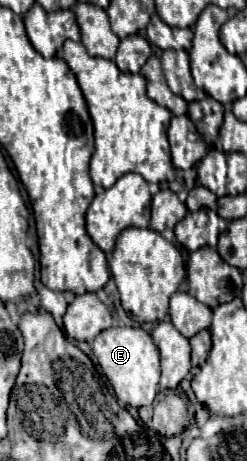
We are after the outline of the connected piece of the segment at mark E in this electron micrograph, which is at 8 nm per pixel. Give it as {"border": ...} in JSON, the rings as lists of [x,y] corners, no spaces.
{"border":[[[112,327],[108,331],[102,331],[94,339],[92,351],[122,403],[136,409],[152,405],[154,397],[160,391],[160,353],[156,351],[152,337],[142,327]]]}

